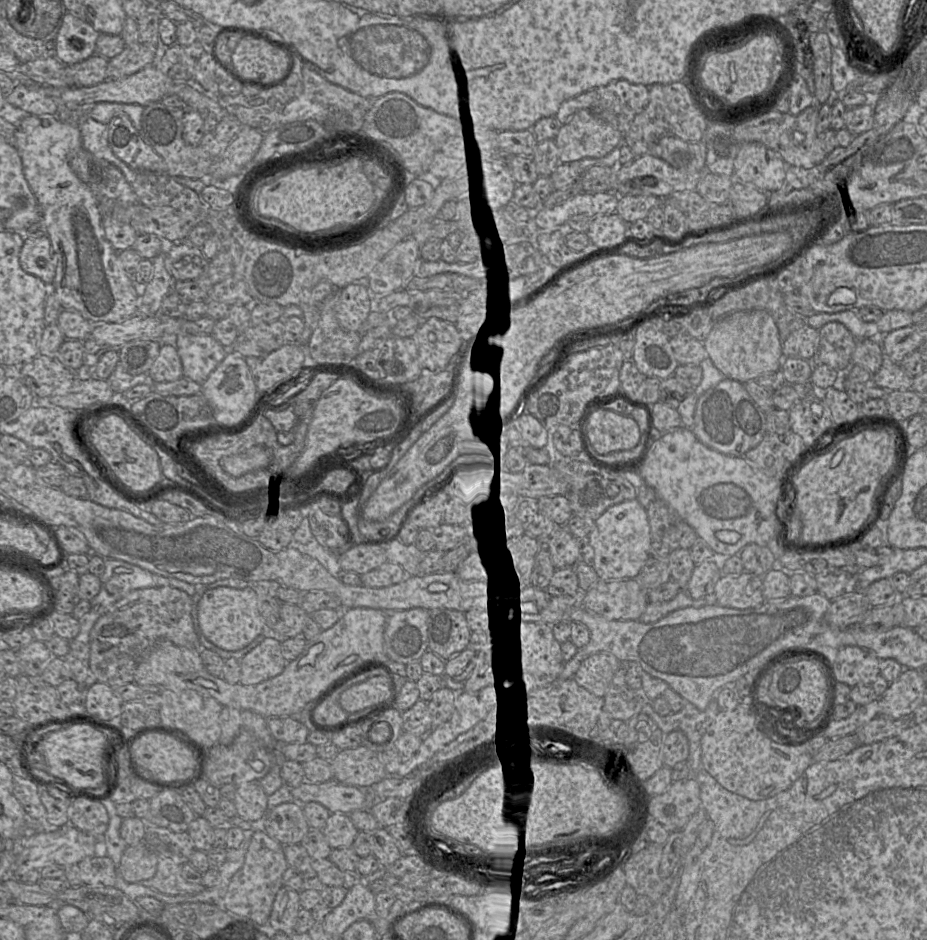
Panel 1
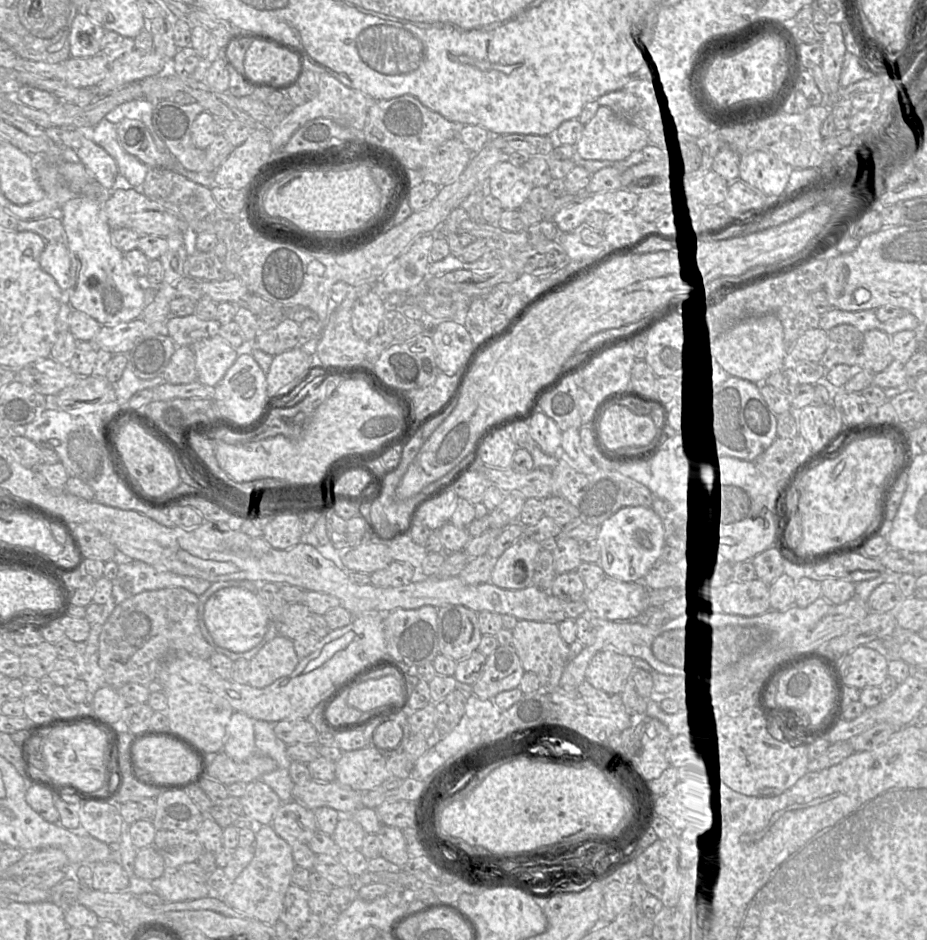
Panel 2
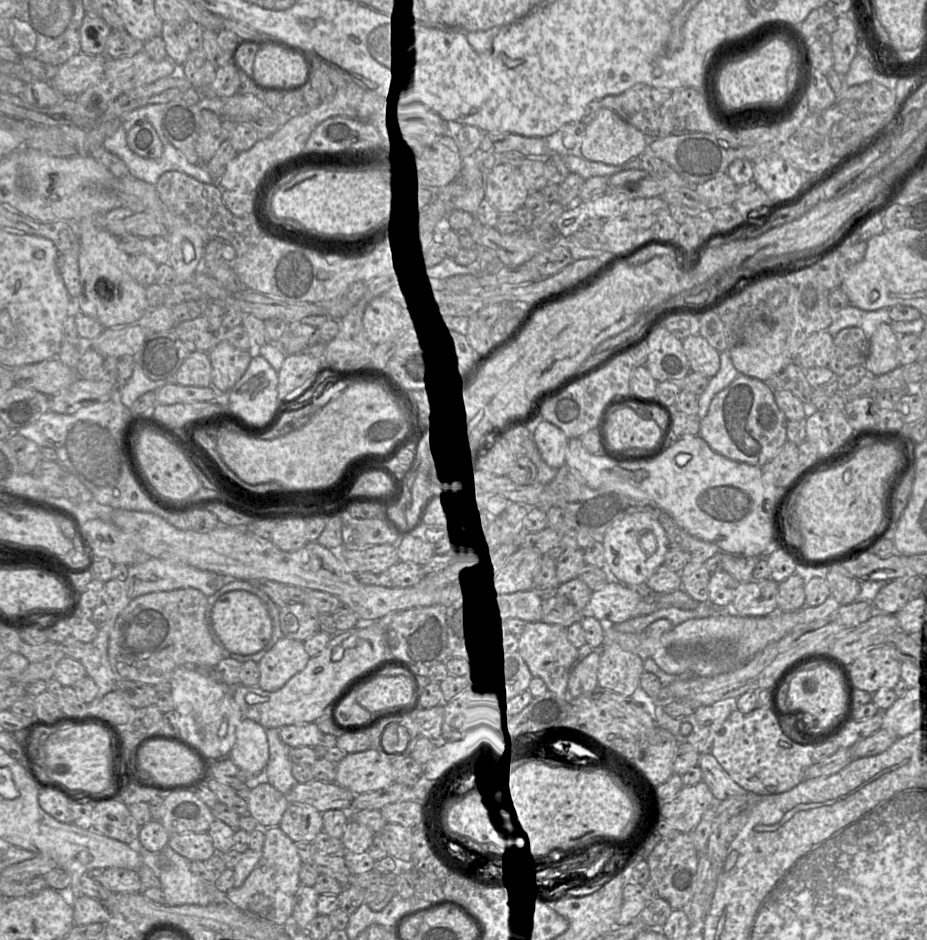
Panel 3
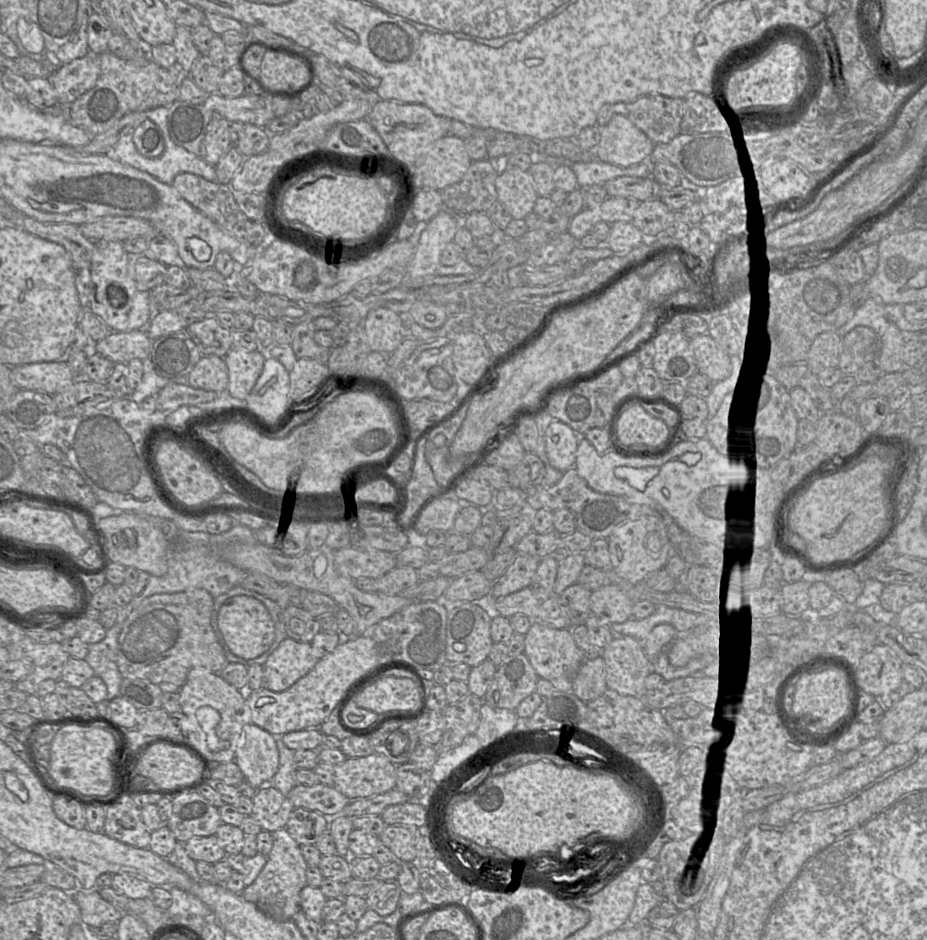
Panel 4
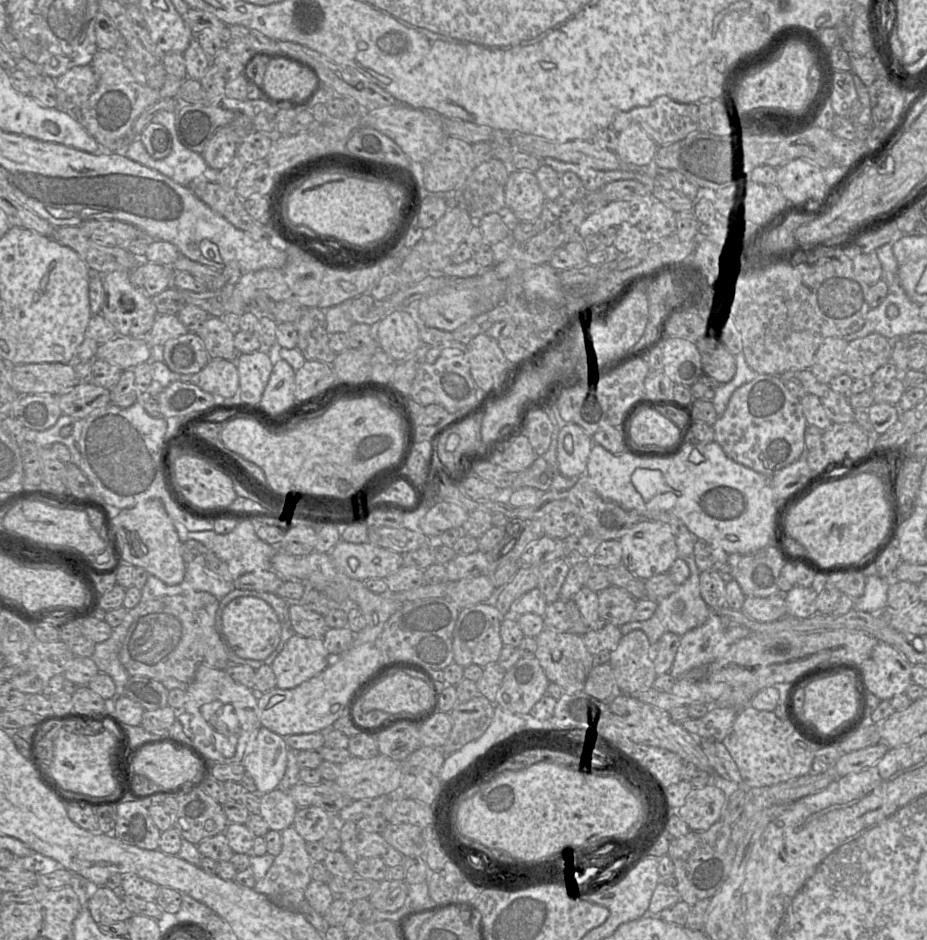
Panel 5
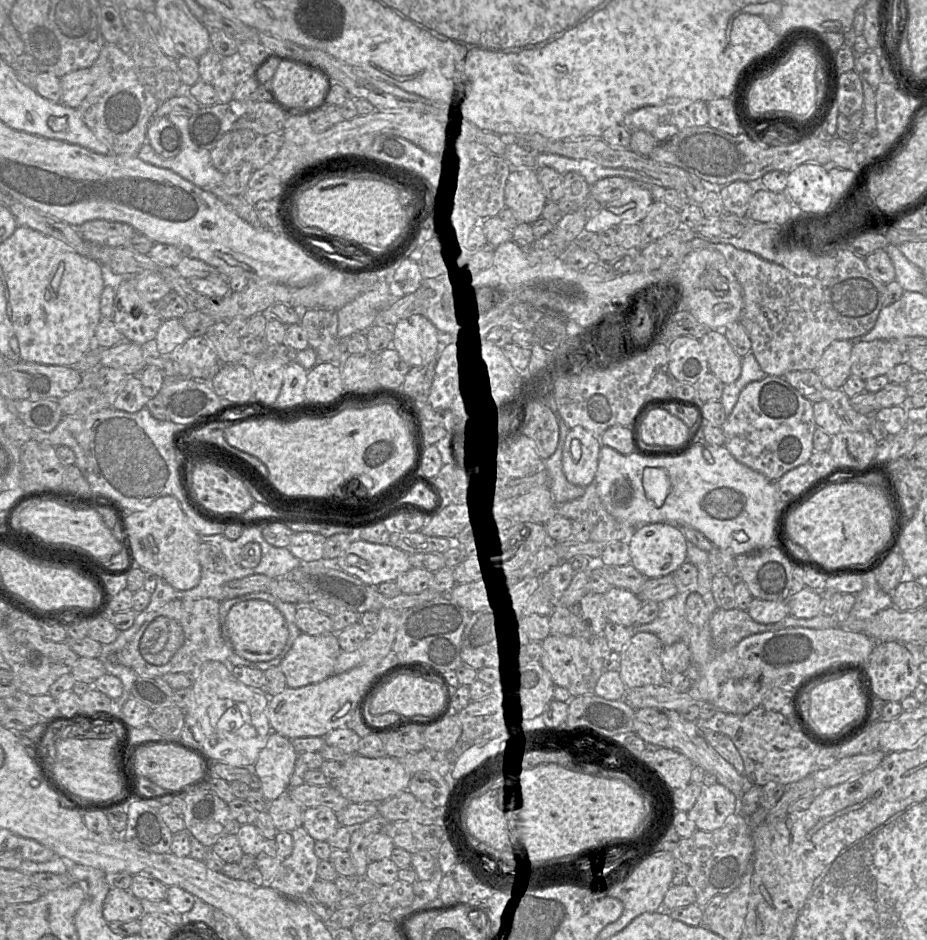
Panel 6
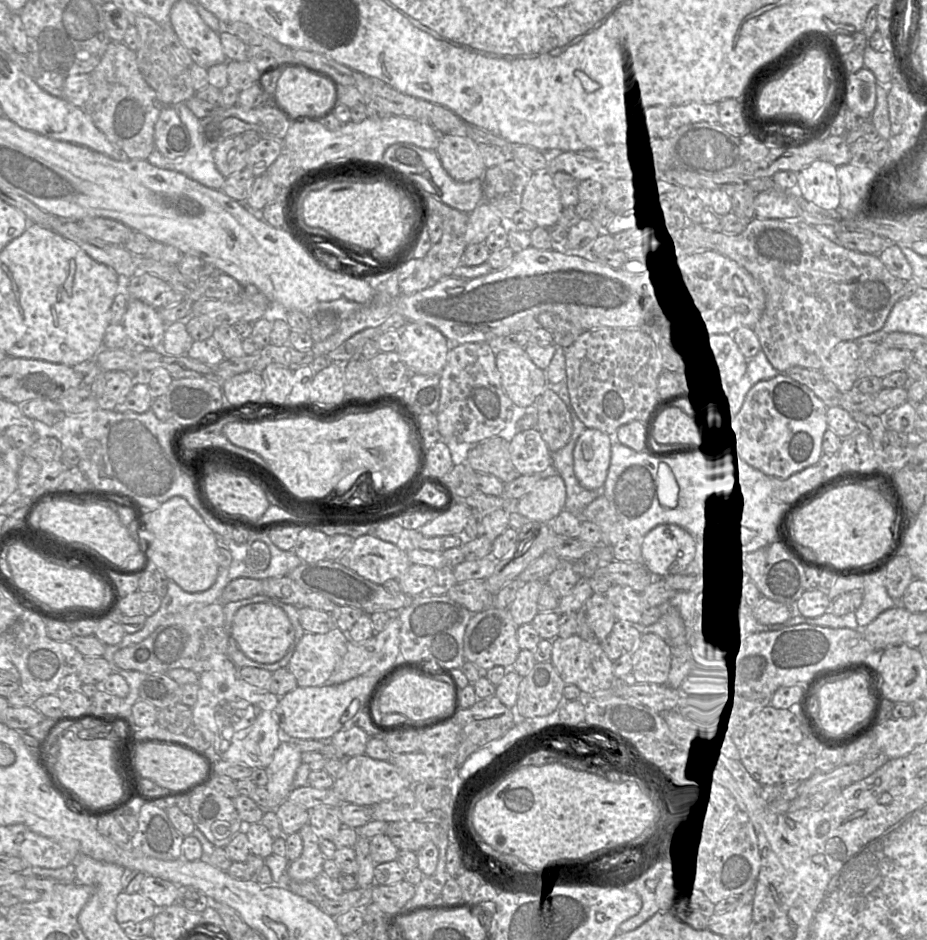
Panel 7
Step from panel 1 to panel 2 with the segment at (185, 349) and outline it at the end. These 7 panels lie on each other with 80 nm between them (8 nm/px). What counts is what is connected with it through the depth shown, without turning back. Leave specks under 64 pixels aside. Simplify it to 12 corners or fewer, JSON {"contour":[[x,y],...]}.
{"contour":[[219,335],[191,346],[197,380],[215,387],[239,351]]}

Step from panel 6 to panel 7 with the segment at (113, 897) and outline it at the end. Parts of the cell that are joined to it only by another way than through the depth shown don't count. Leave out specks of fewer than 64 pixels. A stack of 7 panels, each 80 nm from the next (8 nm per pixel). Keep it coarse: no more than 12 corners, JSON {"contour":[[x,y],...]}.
{"contour":[[122,891],[115,915],[120,924],[152,919],[157,910],[141,892]]}

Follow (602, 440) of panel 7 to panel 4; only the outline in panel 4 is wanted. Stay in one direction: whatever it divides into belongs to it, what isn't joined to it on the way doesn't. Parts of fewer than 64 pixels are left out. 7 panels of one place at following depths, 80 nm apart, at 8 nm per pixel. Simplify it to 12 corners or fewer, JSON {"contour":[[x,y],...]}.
{"contour":[[559,420],[543,439],[553,467],[575,466],[580,437]]}

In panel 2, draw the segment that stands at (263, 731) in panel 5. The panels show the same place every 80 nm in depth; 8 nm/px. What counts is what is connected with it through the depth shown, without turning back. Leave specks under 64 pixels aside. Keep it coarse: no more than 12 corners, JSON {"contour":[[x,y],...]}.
{"contour":[[235,711],[223,751],[236,761],[256,752],[254,720]]}

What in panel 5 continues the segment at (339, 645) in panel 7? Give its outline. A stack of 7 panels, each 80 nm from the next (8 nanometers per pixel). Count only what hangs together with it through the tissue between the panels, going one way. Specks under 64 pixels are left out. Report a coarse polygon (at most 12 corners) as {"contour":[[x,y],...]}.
{"contour":[[294,634],[271,664],[276,687],[297,687],[330,659],[322,638]]}

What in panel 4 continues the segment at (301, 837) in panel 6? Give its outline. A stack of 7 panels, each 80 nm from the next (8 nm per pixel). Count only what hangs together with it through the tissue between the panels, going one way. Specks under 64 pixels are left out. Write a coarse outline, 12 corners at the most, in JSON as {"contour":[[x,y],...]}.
{"contour":[[285,828],[240,893],[276,920],[301,911],[308,868]]}

